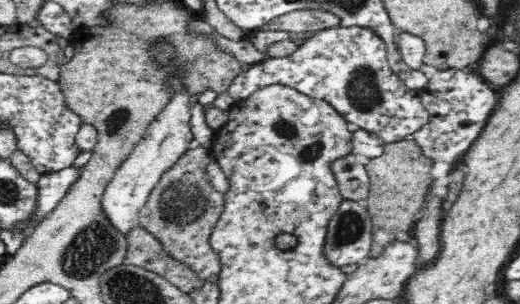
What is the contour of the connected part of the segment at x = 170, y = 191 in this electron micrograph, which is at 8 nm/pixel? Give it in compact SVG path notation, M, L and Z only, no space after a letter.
M194 144L161 176L146 205L139 211L139 225L161 242L163 251L191 267L204 281L220 274L221 262L211 247L210 235L225 205L225 195L209 184L207 178L206 170L211 161L210 151Z

